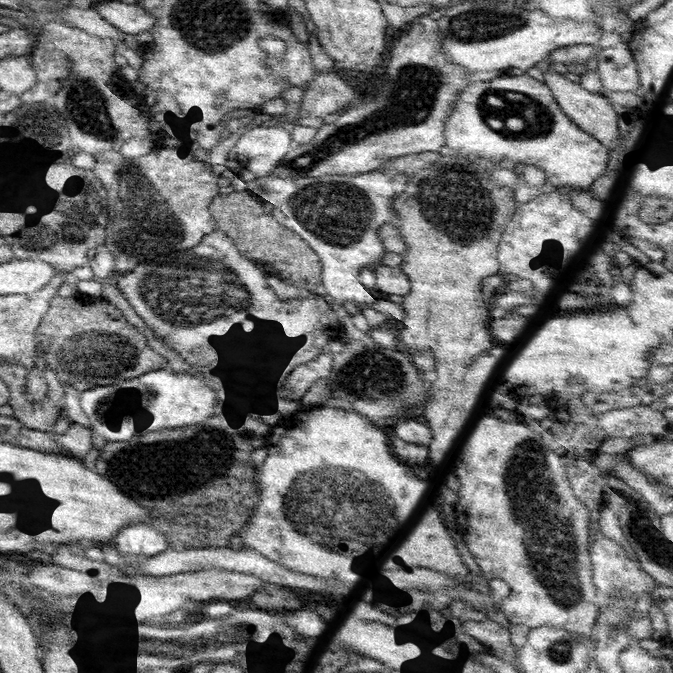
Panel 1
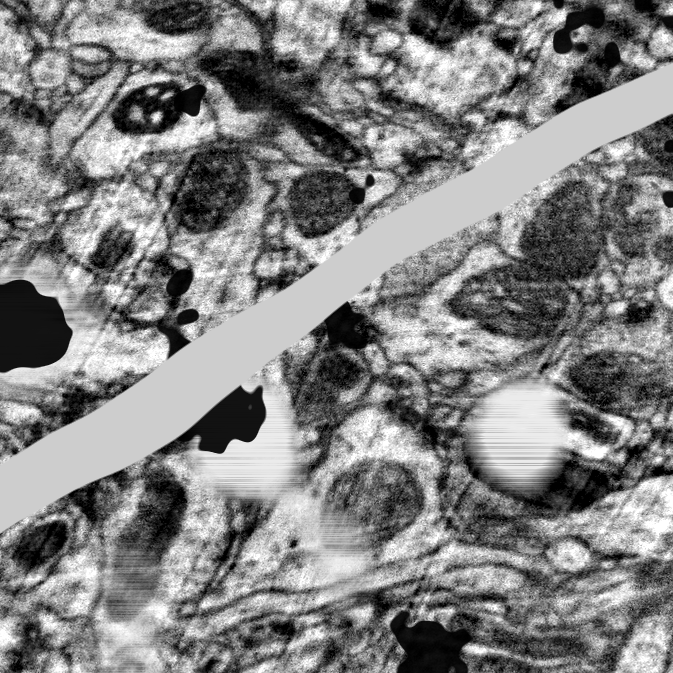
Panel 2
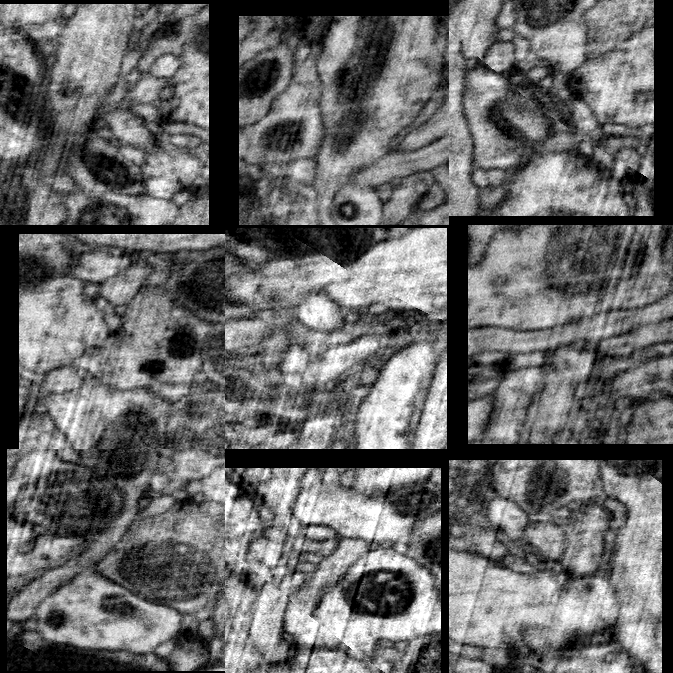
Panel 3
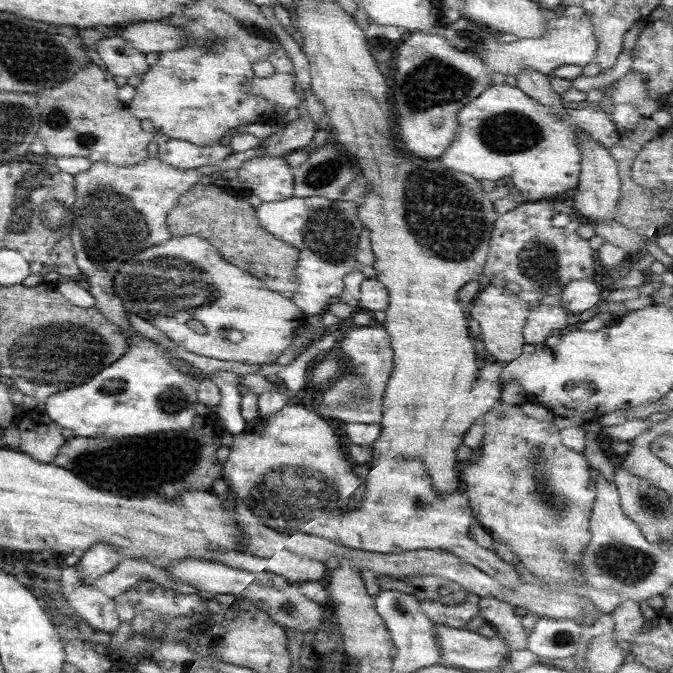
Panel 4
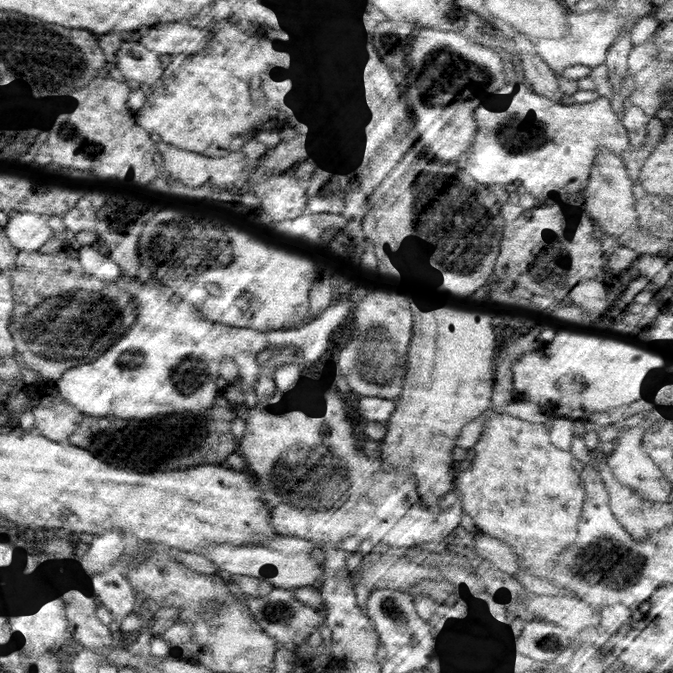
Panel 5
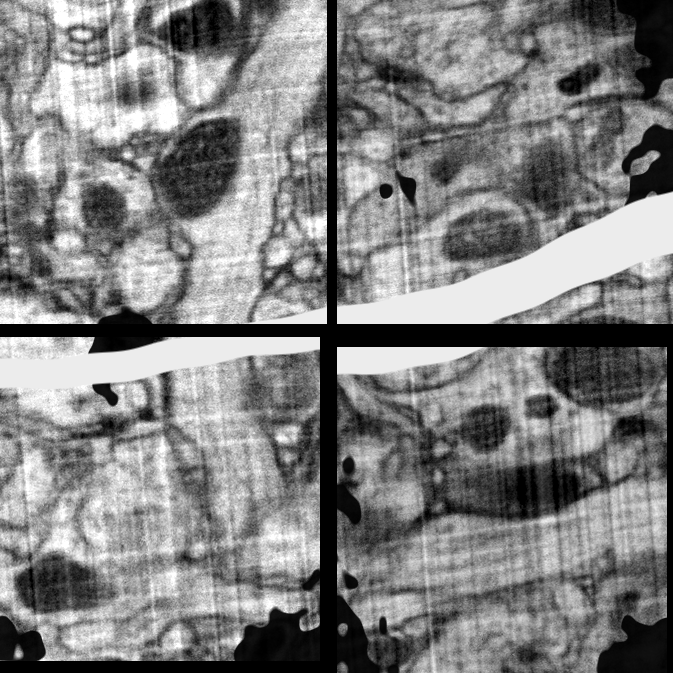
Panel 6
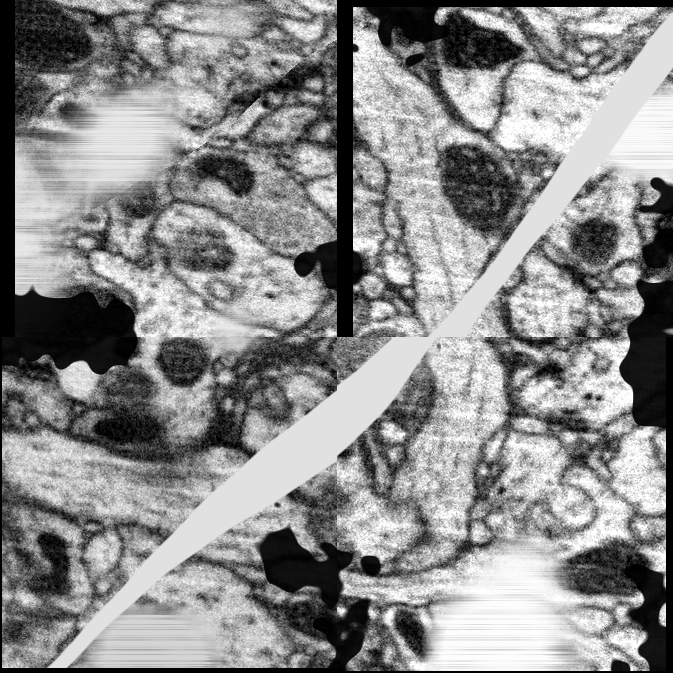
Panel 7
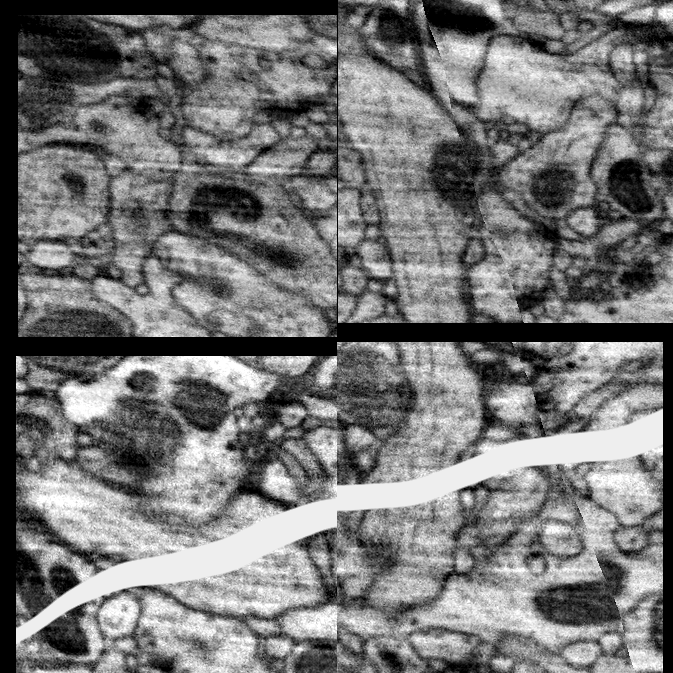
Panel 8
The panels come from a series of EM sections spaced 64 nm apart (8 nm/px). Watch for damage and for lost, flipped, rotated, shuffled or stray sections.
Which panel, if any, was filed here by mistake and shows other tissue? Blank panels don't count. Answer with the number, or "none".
none

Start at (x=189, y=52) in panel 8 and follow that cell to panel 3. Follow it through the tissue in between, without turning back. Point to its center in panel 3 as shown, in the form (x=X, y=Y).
(x=119, y=290)

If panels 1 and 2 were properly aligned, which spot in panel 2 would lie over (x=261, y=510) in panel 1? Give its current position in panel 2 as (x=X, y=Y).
(x=442, y=504)

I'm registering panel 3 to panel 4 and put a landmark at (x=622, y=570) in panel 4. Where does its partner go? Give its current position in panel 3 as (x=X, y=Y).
(x=290, y=142)

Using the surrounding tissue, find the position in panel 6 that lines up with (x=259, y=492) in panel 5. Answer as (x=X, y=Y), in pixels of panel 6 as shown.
(x=414, y=537)

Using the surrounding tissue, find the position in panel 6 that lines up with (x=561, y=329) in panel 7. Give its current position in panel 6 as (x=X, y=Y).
(x=133, y=293)

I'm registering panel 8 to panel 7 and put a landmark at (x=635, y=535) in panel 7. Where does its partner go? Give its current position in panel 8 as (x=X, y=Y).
(x=615, y=545)

